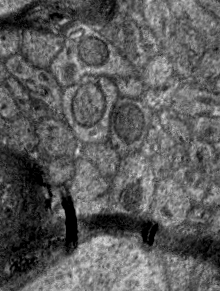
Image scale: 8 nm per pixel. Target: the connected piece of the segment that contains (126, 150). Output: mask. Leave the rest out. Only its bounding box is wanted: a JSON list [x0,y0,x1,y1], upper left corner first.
[108,98,153,157]

